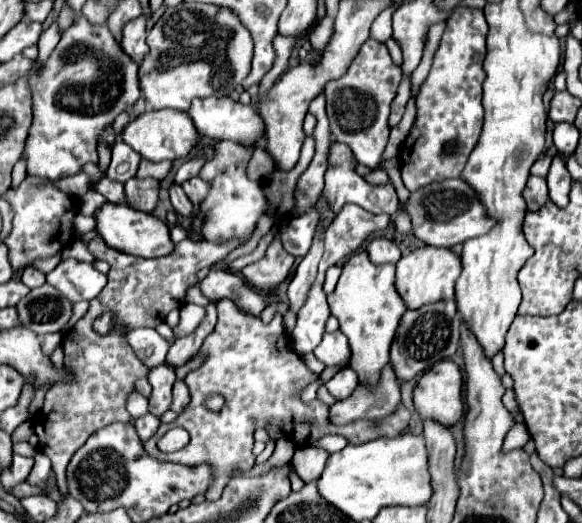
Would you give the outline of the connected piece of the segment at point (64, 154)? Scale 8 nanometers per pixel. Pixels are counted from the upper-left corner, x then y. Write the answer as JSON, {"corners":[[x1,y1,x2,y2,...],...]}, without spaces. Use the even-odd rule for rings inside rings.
{"corners":[[79,18,75,24,71,24,53,50,53,58,45,64,45,74,53,74,53,116,45,116,45,126,31,126,29,130,23,152,23,156,29,160,27,174,55,180,81,172,85,162,97,162,99,130,103,130,107,122,113,122,121,112,133,108,133,104,141,98,137,68,137,62,121,50,119,42,107,30,107,26,95,26,87,22,87,18]]}

